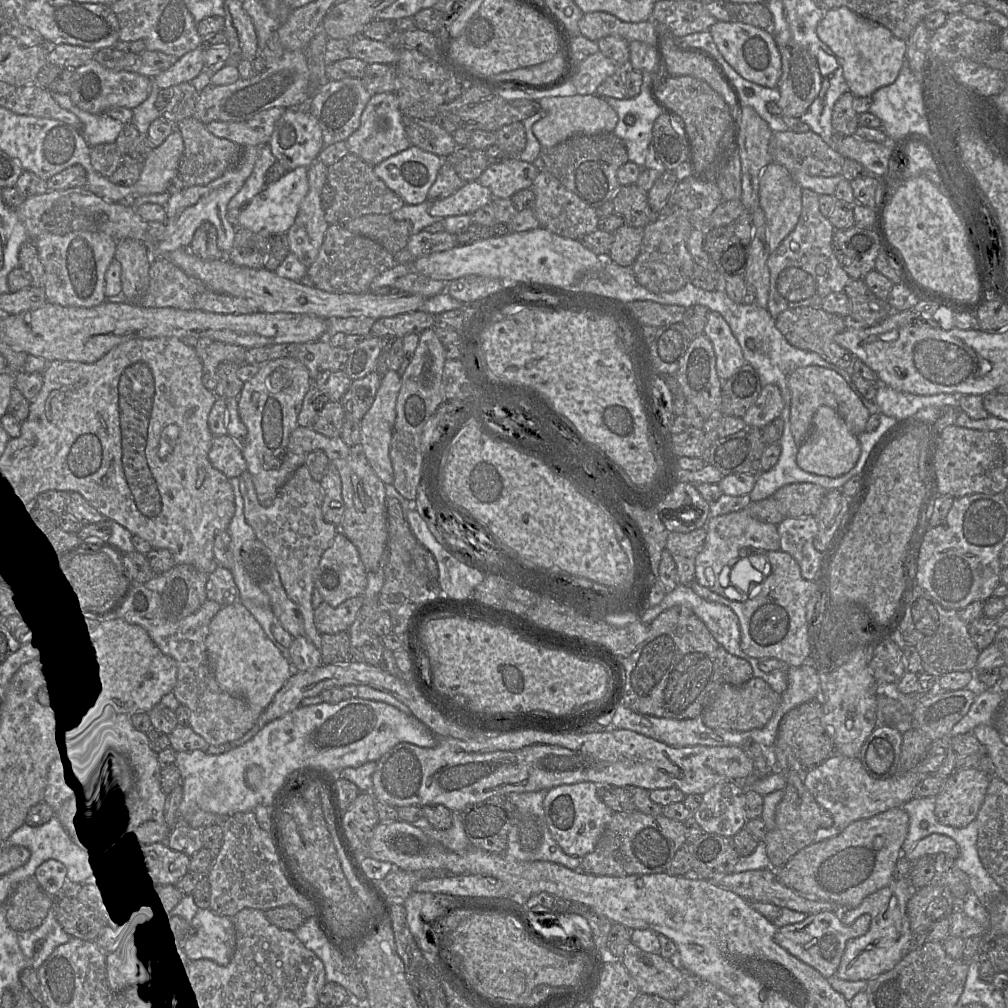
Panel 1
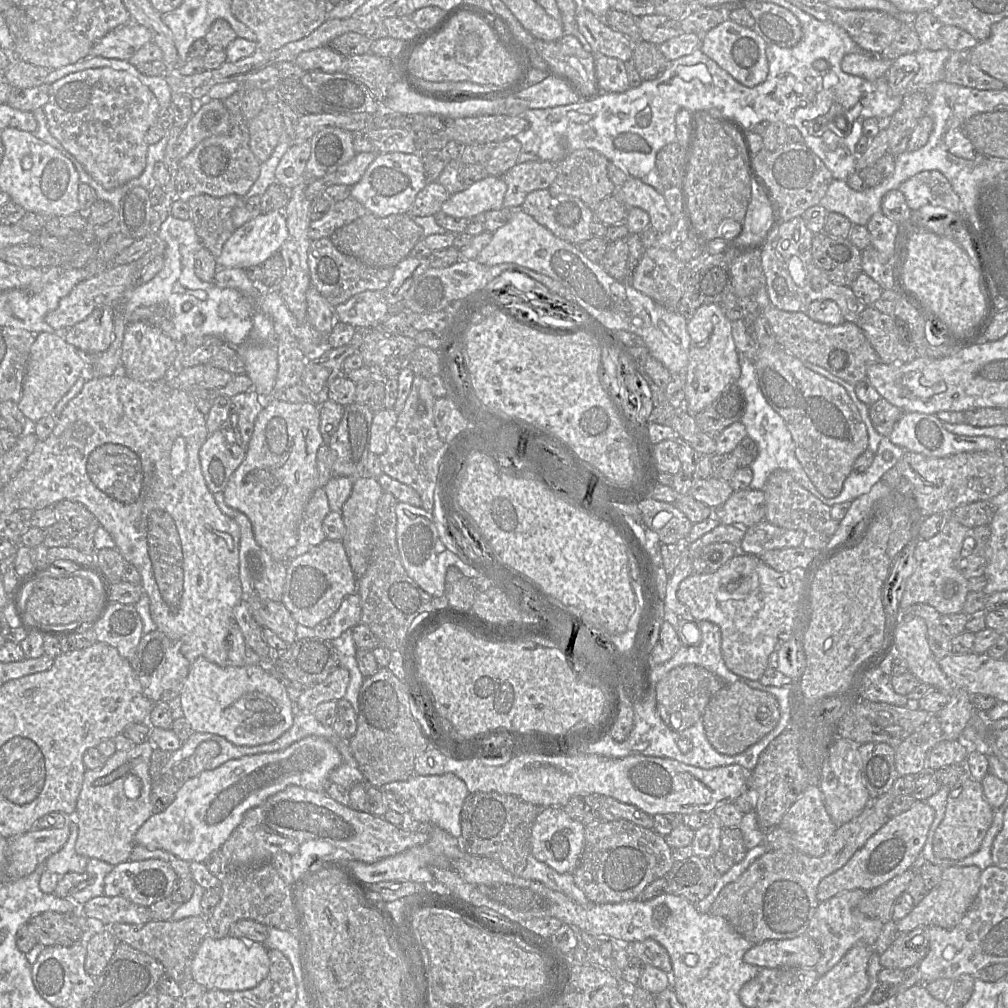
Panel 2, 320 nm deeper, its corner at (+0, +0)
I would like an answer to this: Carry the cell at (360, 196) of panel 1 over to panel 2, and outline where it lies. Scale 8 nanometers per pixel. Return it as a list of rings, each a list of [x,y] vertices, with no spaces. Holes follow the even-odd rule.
[[[352,196],[343,201],[330,205],[328,212],[317,221],[311,221],[308,236],[311,241],[321,238],[330,238],[332,233],[357,218],[370,213],[360,202]]]

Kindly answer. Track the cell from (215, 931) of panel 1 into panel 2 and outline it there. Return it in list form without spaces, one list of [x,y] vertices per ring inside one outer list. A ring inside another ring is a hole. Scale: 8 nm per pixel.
[[[231,935],[220,939],[206,936],[191,963],[192,980],[205,990],[242,991],[254,988],[268,974],[270,959],[263,943],[246,941]]]

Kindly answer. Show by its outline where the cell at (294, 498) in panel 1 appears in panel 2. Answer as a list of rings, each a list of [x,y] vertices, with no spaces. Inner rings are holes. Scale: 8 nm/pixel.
[[[323,487],[317,488],[307,503],[298,527],[298,541],[287,551],[287,562],[307,553],[325,539],[322,523],[330,512],[329,502]]]

